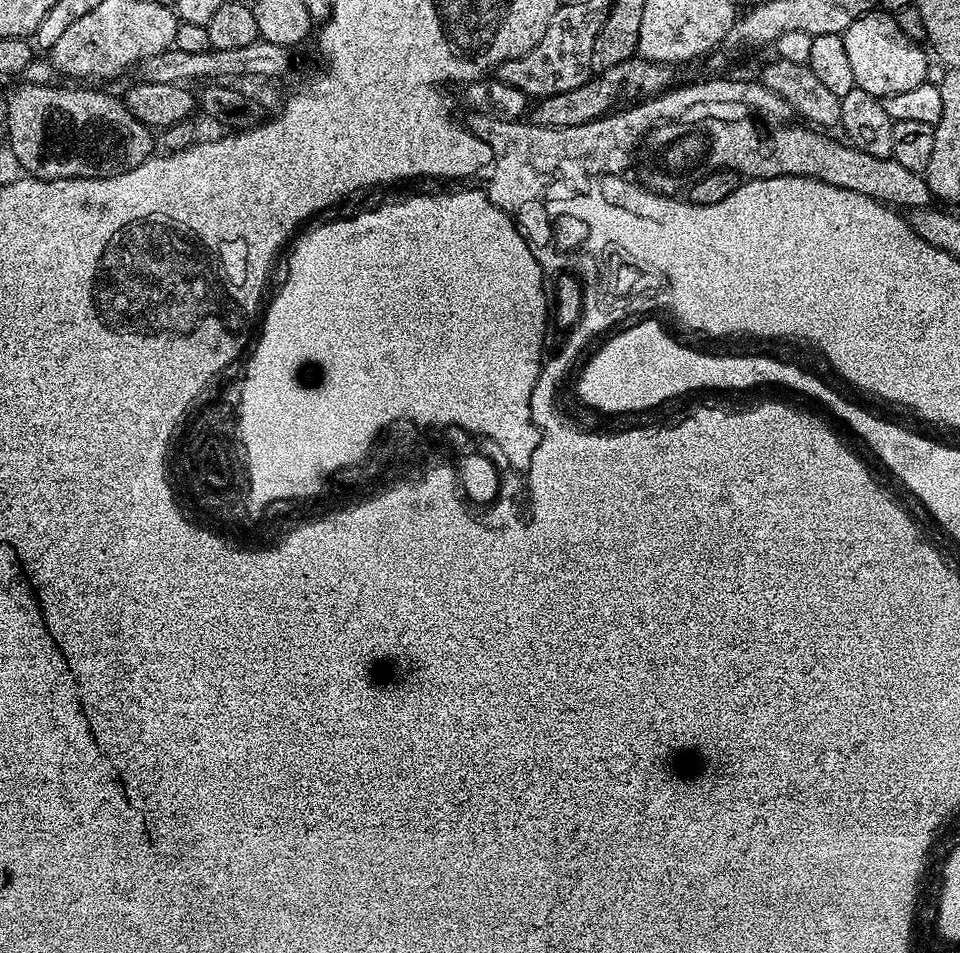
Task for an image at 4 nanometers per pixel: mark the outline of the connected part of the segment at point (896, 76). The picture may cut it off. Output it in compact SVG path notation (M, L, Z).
M873 10L859 16L842 35L856 87L866 90L866 94L877 98L903 94L906 90L914 90L914 86L922 86L929 79L929 53L924 53L917 41L902 34L895 15Z

